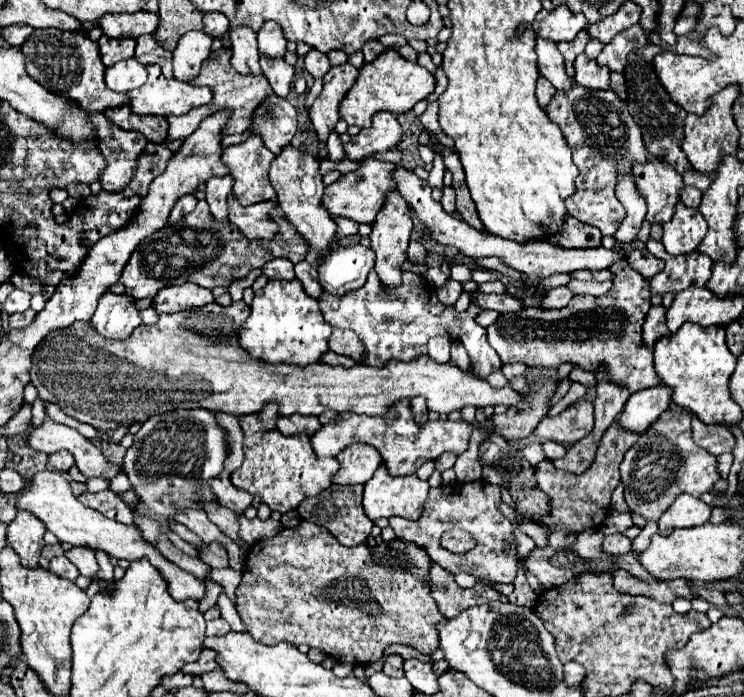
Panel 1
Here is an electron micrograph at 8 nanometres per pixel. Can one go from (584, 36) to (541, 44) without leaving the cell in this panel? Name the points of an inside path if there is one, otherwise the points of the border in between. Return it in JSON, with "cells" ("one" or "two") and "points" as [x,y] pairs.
{"cells":"two","points":[[557,44],[557,48],[563,55],[566,73],[568,74],[568,77],[573,78]]}

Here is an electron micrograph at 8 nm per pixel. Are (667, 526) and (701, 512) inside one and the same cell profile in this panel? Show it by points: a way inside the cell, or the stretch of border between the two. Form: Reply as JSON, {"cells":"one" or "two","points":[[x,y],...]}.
{"cells":"one","points":[[683,518]]}

